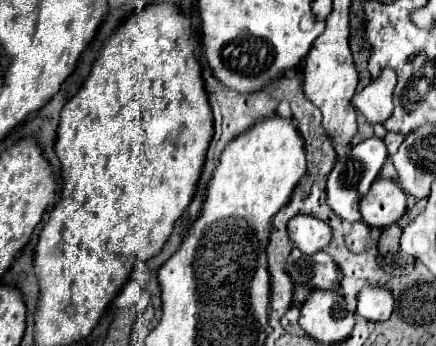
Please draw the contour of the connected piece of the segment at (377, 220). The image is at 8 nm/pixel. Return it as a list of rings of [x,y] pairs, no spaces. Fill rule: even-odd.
[[[378,177],[360,201],[360,213],[370,227],[388,227],[406,211],[406,193],[392,179]]]

